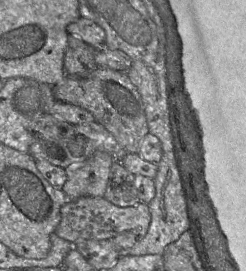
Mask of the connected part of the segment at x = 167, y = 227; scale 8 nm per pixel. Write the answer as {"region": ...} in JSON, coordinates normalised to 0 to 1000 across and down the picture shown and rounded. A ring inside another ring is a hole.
{"region":[[[663,561],[654,590],[638,601],[642,635],[622,657],[630,679],[630,727],[598,749],[610,786],[614,819],[589,875],[541,915],[504,926],[528,941],[663,941],[675,911],[728,882],[736,863],[764,849],[764,804],[756,749],[740,712],[724,631],[711,609],[699,561]]]}

